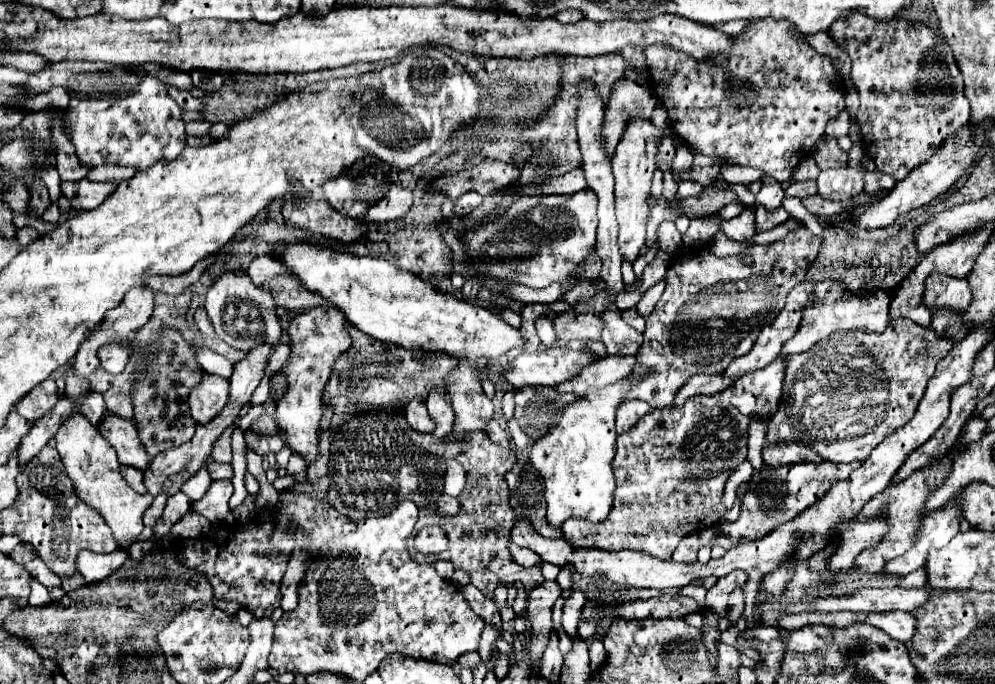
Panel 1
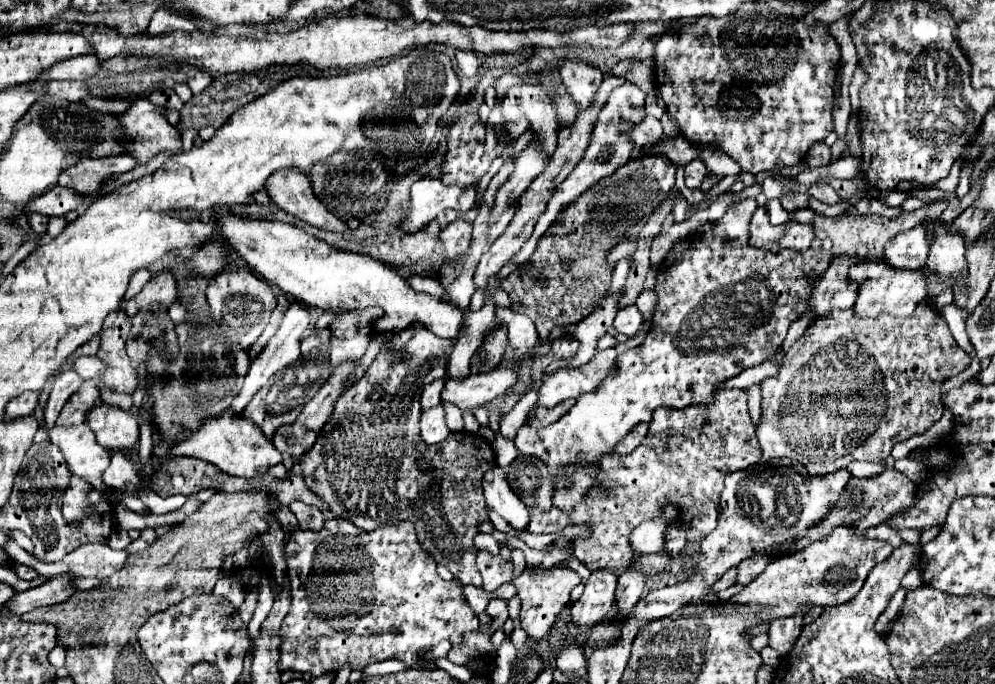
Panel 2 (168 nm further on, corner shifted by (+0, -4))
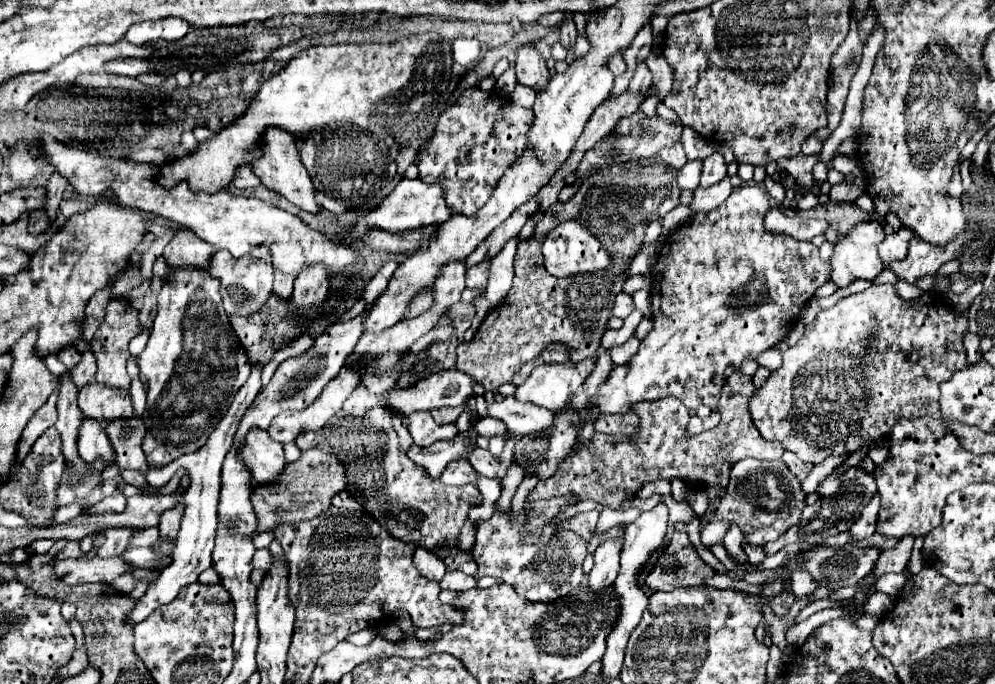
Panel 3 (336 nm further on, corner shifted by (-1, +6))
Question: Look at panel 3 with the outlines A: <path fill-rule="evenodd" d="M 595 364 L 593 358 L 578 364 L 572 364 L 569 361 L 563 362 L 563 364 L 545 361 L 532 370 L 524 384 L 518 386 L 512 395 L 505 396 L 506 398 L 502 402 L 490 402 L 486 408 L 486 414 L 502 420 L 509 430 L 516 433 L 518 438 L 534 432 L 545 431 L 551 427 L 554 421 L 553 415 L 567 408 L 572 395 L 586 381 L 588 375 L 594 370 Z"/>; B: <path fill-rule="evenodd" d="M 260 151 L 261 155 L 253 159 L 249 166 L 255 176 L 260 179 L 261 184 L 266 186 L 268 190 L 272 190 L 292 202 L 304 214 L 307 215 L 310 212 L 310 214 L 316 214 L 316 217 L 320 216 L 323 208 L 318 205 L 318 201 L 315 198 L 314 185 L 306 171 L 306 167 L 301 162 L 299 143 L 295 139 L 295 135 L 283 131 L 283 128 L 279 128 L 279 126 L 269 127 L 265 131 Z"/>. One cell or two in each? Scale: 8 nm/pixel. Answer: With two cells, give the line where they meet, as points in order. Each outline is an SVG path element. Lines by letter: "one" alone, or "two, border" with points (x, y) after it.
A: two, border (512, 394), (519, 401), (546, 407), (553, 414)
B: one

